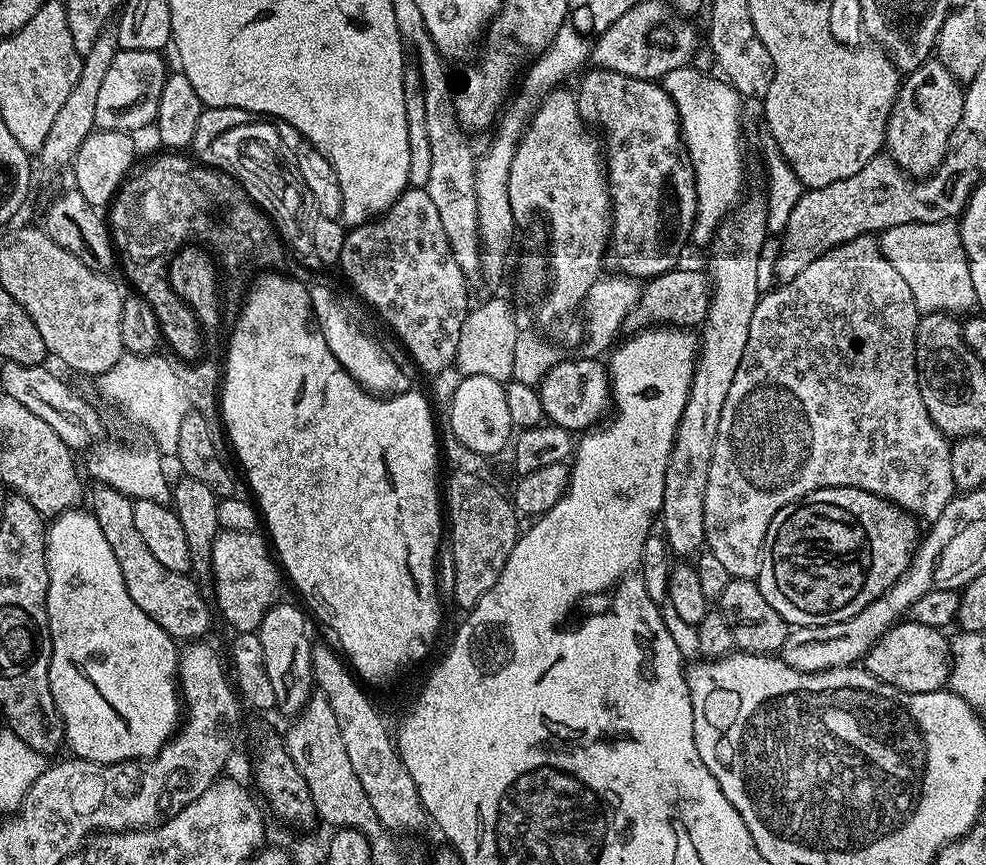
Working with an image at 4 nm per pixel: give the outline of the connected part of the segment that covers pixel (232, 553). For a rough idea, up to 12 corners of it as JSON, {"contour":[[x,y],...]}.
{"contour":[[222,530],[210,576],[233,633],[256,632],[282,572],[259,531]]}

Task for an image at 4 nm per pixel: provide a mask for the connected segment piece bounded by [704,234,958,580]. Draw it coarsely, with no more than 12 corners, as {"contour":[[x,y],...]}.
{"contour":[[872,234],[754,306],[704,542],[760,575],[782,506],[936,520],[952,444]]}

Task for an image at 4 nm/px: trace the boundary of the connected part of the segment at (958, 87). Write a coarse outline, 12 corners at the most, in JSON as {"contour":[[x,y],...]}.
{"contour":[[939,59],[903,77],[884,135],[908,175],[932,175],[964,109]]}

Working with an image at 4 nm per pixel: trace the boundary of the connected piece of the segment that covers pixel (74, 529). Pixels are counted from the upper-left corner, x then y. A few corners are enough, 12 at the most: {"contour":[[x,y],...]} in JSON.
{"contour":[[91,511],[47,525],[50,690],[71,755],[157,756],[180,653]]}

